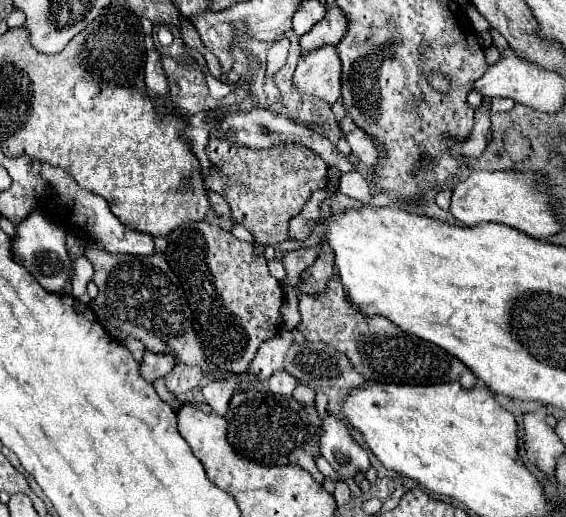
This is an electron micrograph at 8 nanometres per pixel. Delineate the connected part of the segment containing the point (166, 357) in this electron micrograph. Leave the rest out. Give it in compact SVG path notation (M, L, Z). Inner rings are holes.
M147 352L143 362L141 362L141 374L143 378L147 378L149 382L169 374L173 370L173 366L177 364L175 354L157 354L157 352Z

